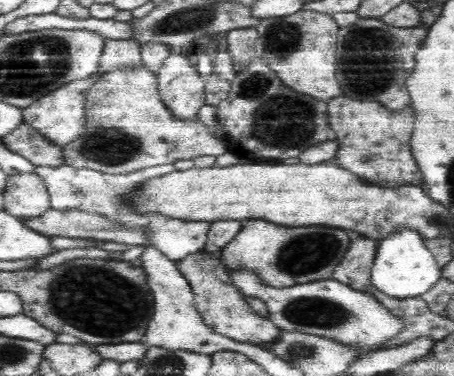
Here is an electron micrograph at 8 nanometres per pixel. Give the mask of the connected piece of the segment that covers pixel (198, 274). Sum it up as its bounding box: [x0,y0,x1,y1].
[176,252,283,350]

